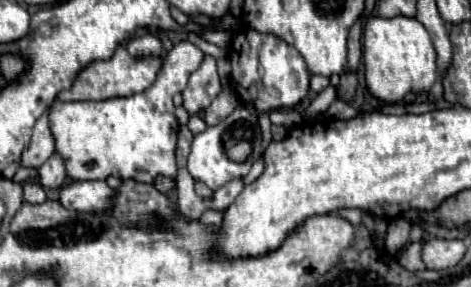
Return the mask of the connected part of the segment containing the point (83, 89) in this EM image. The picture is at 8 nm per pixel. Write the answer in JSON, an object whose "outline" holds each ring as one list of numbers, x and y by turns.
{"outline":[[119,45,109,61,93,61,93,65,87,65,77,73,77,81,73,81,69,91,61,91,57,95,59,101,99,101,99,99,111,99,111,97,127,97,145,91,149,85,153,85,159,67,163,65,161,57,131,57,123,45]]}

